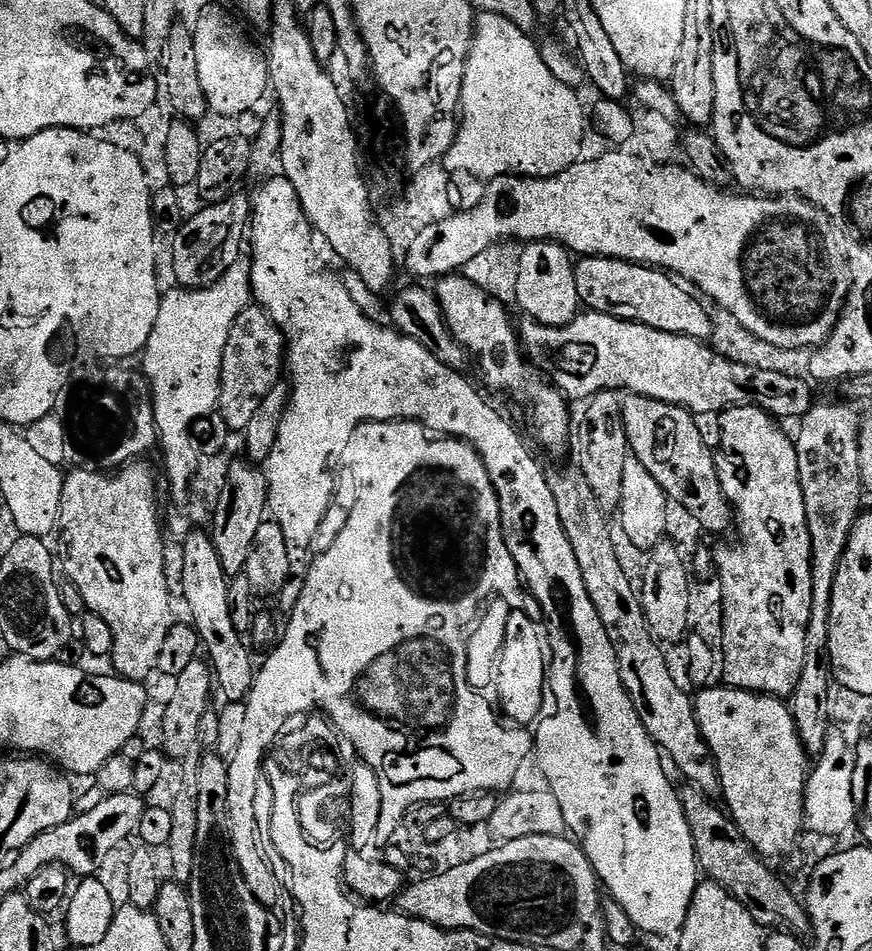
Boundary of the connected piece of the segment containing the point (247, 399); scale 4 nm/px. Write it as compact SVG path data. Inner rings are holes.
M249 306L234 318L234 326L230 330L230 338L226 338L226 350L222 354L222 374L220 375L220 403L218 410L222 418L226 418L226 426L229 433L240 434L246 426L250 426L250 418L262 406L266 394L275 384L281 383L280 371L283 373L286 368L286 341L280 332L280 327L264 313L259 306Z

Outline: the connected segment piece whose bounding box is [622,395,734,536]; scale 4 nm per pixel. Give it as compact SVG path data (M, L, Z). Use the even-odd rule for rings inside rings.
M629 395L627 399L622 407L631 455L658 482L667 499L678 502L698 518L705 533L720 536L728 527L731 529L734 513L720 485L713 449L704 445L704 436L696 425L697 417L684 408L645 396Z

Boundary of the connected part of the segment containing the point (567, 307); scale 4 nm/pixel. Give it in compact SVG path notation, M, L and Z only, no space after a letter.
M533 241L523 249L516 282L516 304L531 321L548 328L560 328L576 319L580 303L574 264L568 259L568 250L552 241Z

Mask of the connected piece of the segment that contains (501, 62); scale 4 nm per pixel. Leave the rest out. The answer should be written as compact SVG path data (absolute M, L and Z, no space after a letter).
M489 12L477 15L460 89L460 123L455 141L442 161L444 169L450 174L466 172L485 182L510 175L544 179L557 176L570 165L579 163L580 146L588 120L586 108L584 112L577 94L570 87L576 88L585 83L584 70L558 39L546 39L540 46L540 52L532 39L529 33L502 15Z

